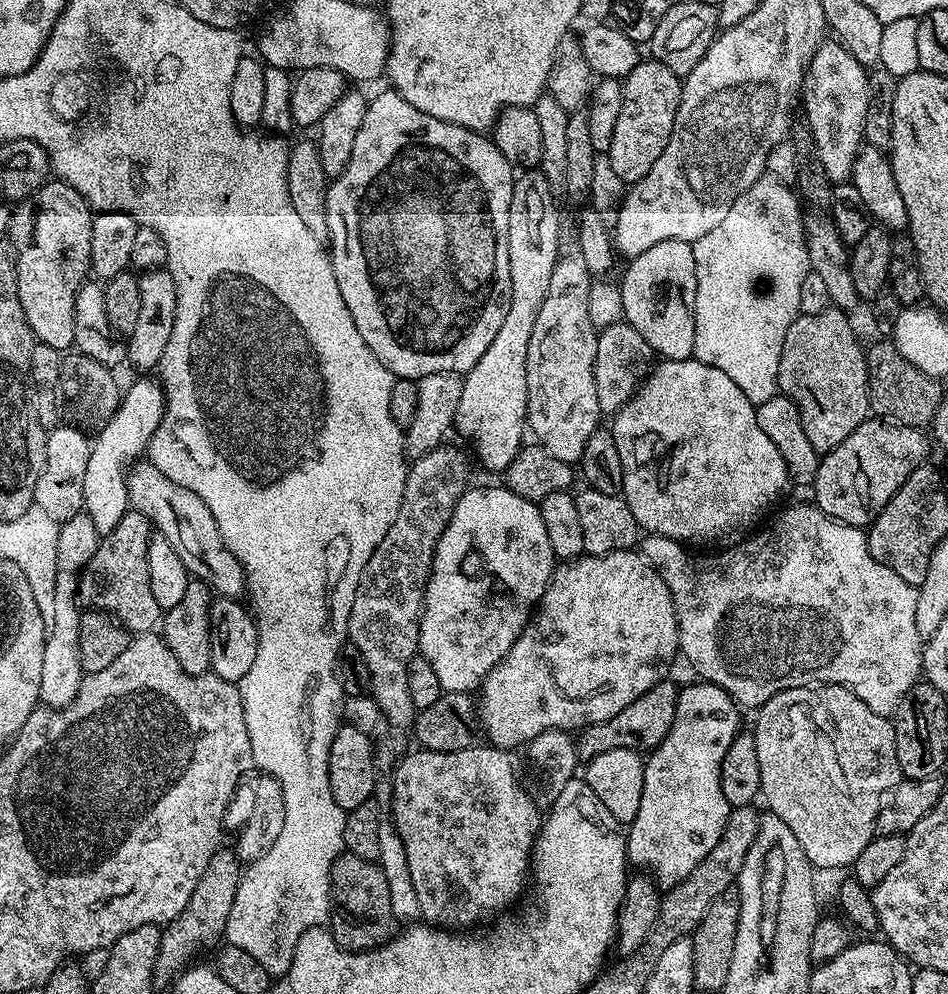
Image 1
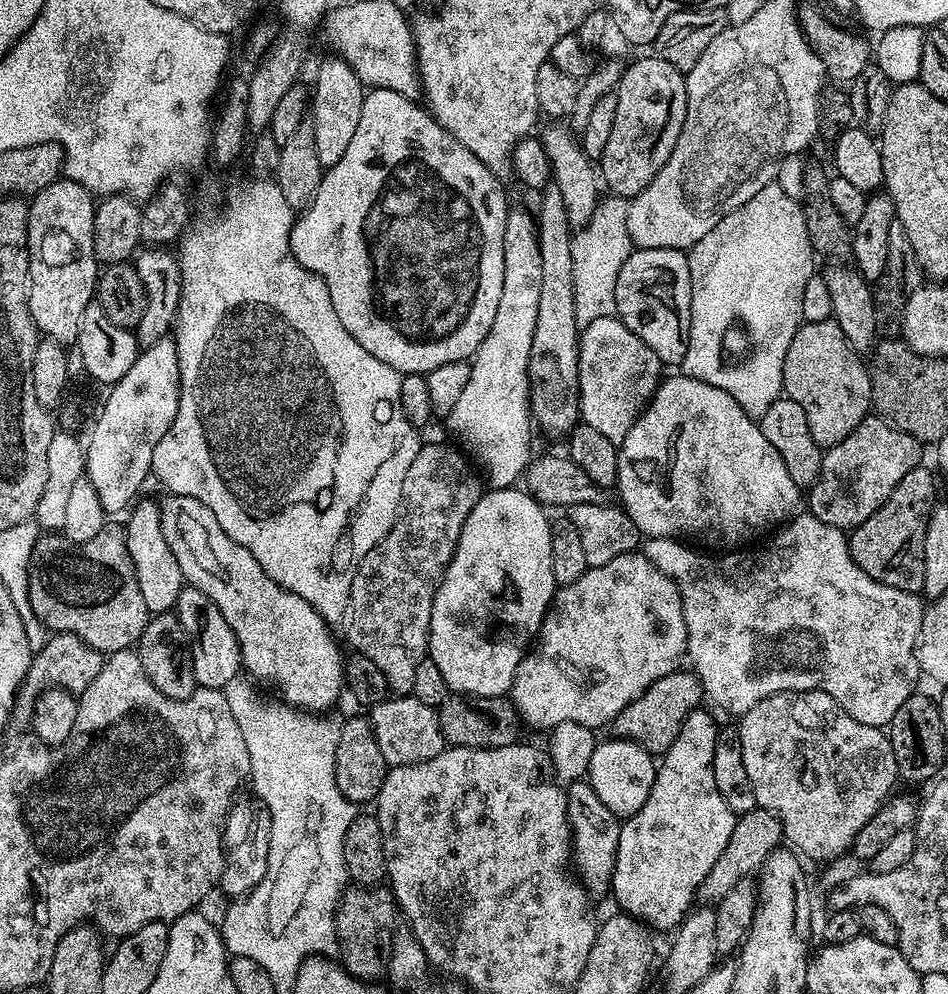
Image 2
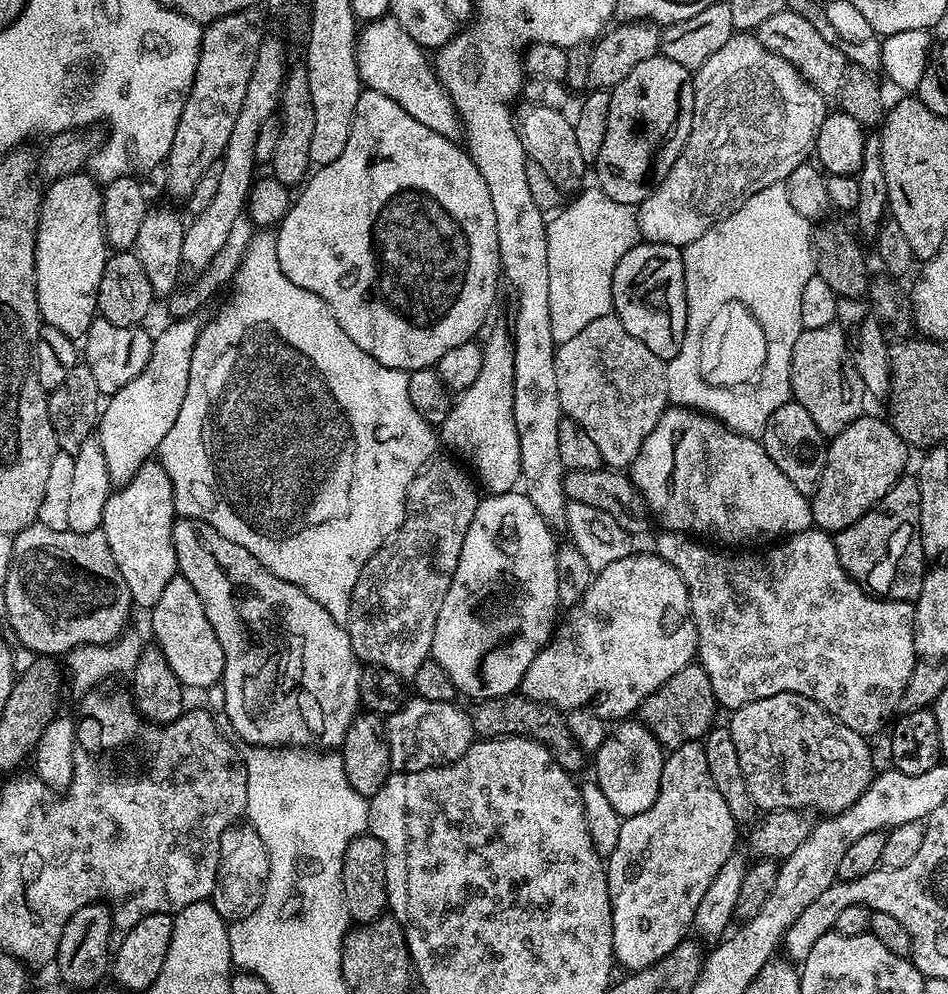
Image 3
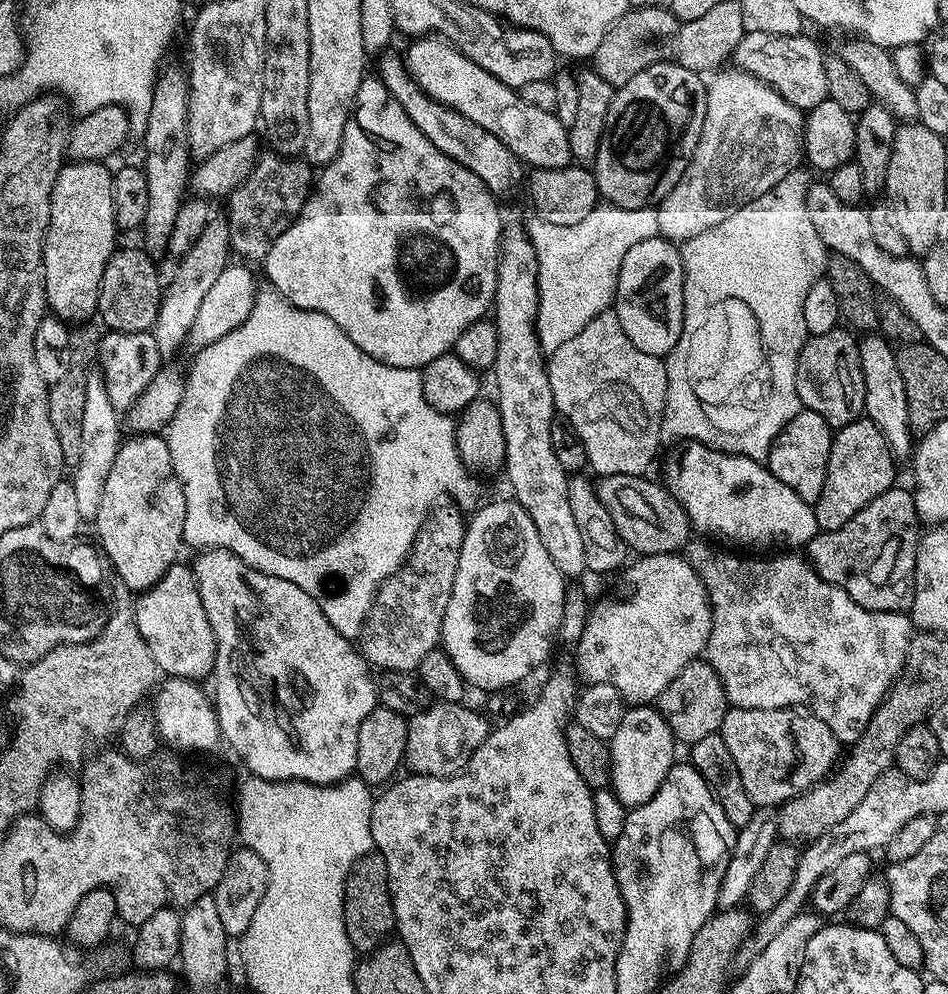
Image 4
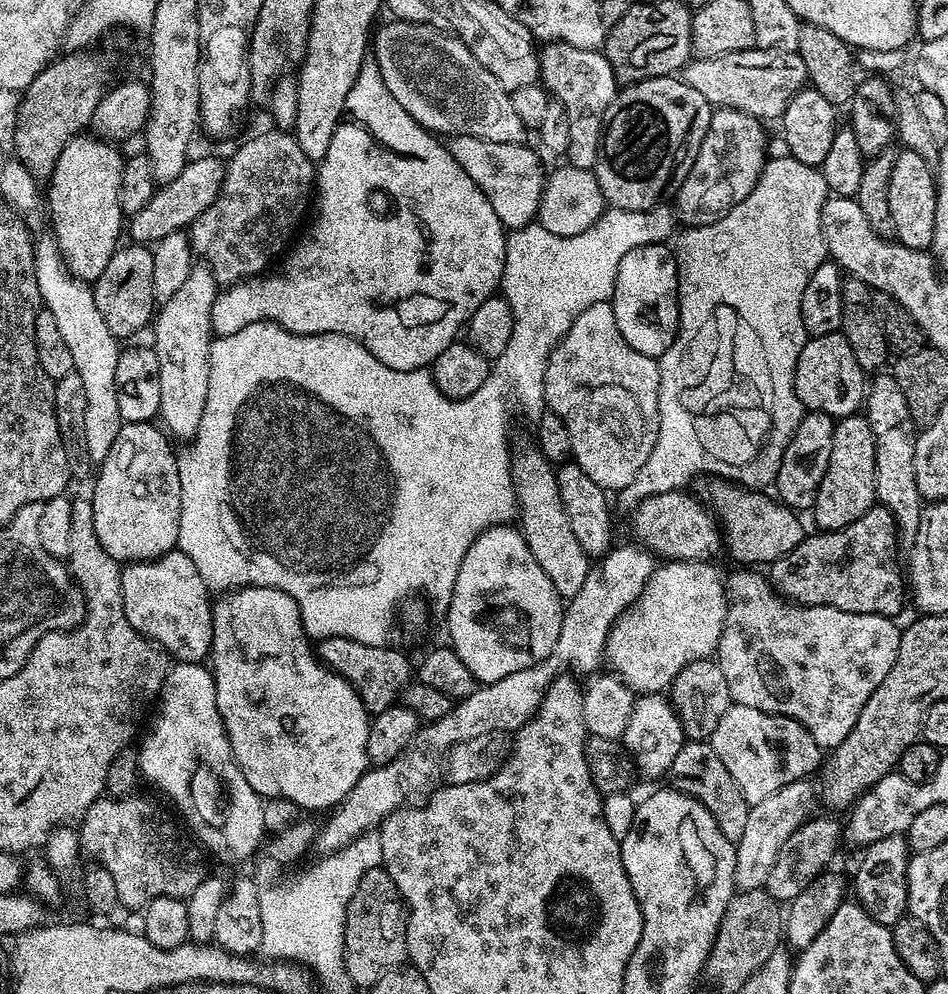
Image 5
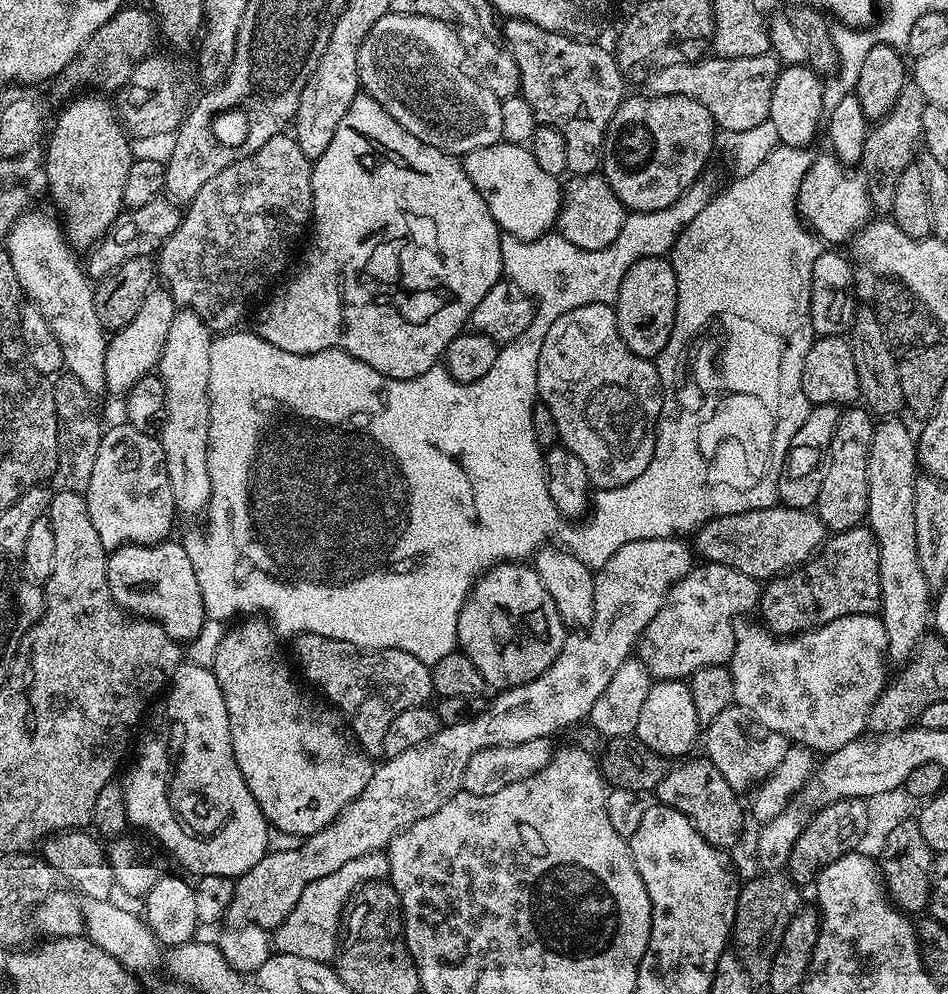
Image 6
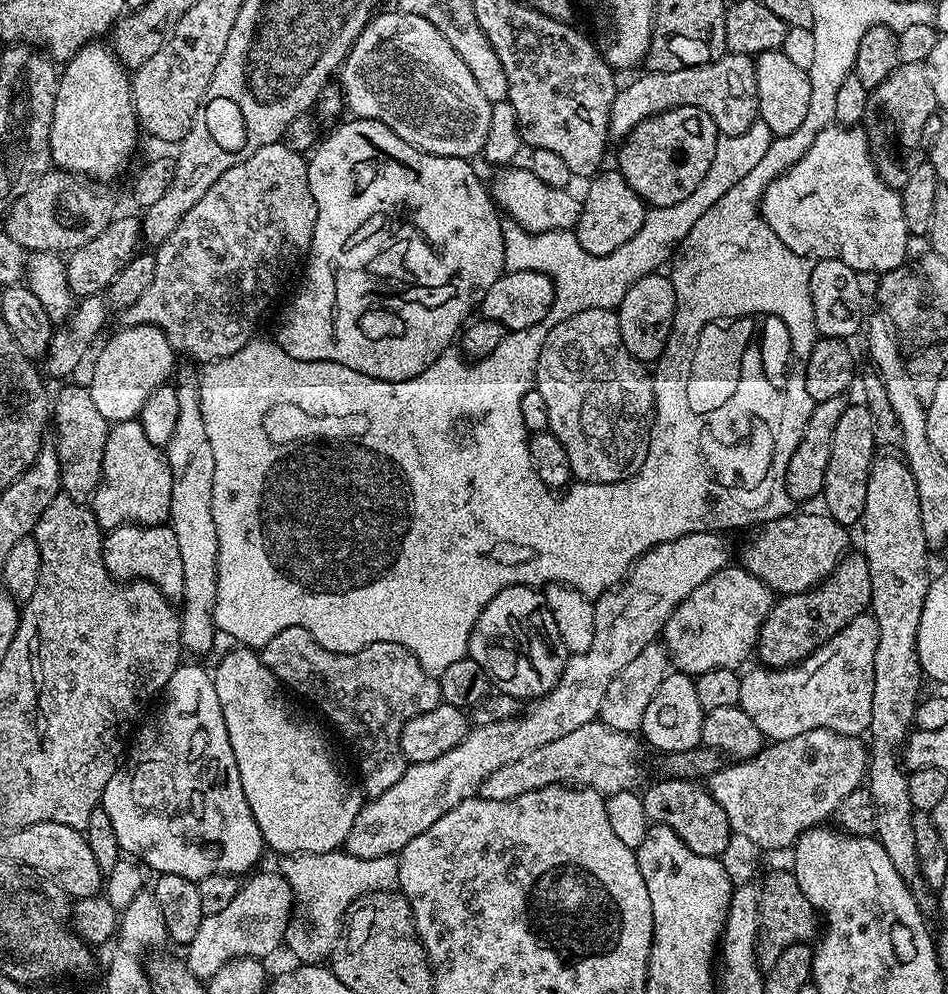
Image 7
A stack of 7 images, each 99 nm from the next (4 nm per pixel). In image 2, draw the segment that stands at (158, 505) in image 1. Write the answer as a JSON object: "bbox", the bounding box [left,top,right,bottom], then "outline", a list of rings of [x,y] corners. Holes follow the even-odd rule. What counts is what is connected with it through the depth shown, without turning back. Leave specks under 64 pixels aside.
{"bbox":[159,495,345,714],"outline":[[[165,495],[165,500],[159,501],[160,517],[162,518],[162,535],[166,538],[166,546],[170,546],[170,550],[174,550],[174,558],[178,558],[178,566],[182,570],[185,581],[191,587],[202,590],[202,594],[206,594],[206,598],[210,598],[214,602],[214,606],[218,606],[218,610],[222,610],[222,618],[226,618],[226,622],[230,626],[230,630],[234,630],[234,634],[238,638],[238,646],[240,647],[240,663],[245,673],[249,672],[256,680],[265,680],[268,684],[276,684],[276,688],[281,692],[283,703],[290,704],[294,708],[299,708],[309,714],[324,714],[336,704],[336,699],[340,696],[340,691],[345,691],[344,682],[344,662],[345,657],[340,656],[340,648],[332,641],[330,626],[320,617],[318,610],[314,610],[314,606],[310,606],[310,602],[306,602],[306,598],[298,598],[298,594],[286,591],[280,588],[278,582],[274,582],[274,578],[270,578],[266,574],[266,570],[262,570],[262,566],[258,562],[258,558],[254,558],[254,554],[250,554],[250,550],[246,550],[246,546],[238,546],[234,542],[234,538],[230,538],[226,534],[226,530],[222,530],[222,526],[218,526],[218,518],[214,518],[214,514],[202,502],[198,502],[198,498],[190,498],[189,496],[173,496]]]}

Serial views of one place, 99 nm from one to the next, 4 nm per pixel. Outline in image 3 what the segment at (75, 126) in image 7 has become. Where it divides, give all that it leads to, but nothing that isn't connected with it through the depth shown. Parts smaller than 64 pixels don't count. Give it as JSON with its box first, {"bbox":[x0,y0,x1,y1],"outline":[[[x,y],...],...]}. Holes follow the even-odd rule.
{"bbox":[36,171,110,341],"outline":[[[87,171],[53,180],[47,187],[42,192],[36,235],[36,293],[40,318],[44,324],[54,326],[54,330],[62,330],[62,334],[66,334],[71,340],[79,341],[88,335],[93,320],[97,319],[98,282],[102,282],[102,270],[110,255],[108,241],[104,239],[104,193],[101,185]]]}

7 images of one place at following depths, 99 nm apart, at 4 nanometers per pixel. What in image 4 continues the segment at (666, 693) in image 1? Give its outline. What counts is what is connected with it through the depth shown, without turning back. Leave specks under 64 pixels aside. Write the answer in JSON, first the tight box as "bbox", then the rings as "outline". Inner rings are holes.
{"bbox":[658,658,730,746],"outline":[[[697,658],[685,666],[682,674],[678,674],[678,678],[674,678],[666,690],[662,690],[658,707],[677,741],[681,745],[690,746],[698,742],[698,738],[706,738],[706,734],[719,732],[730,705],[722,682],[711,664],[707,659]]]}

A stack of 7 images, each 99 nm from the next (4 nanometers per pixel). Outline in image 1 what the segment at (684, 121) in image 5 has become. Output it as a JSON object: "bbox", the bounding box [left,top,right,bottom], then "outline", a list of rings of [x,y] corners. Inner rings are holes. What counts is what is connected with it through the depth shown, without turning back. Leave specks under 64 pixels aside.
{"bbox":[606,58,681,182],"outline":[[[651,58],[641,59],[640,65],[623,81],[618,122],[614,126],[612,141],[606,153],[606,159],[611,164],[614,172],[618,174],[618,178],[625,182],[641,180],[652,169],[654,162],[658,162],[676,121],[676,111],[680,105],[681,87],[681,77],[676,76],[674,70],[670,70],[662,62]]]}

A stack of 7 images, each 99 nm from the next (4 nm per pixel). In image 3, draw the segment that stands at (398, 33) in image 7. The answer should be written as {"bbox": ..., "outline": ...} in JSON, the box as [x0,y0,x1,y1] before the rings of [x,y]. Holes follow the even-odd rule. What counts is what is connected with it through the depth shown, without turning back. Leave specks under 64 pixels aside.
{"bbox":[516,101,588,194],"outline":[[[527,101],[517,107],[516,129],[529,159],[549,175],[561,193],[574,194],[583,187],[582,180],[588,171],[588,165],[579,151],[578,138],[575,137],[573,128],[574,122],[567,116],[568,114],[561,110]]]}

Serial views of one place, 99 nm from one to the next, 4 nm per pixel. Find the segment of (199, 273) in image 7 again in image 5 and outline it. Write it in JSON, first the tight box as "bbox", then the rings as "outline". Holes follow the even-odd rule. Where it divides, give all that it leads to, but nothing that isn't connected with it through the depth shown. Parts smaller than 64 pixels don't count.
{"bbox":[190,130,314,285],"outline":[[[271,130],[252,136],[227,161],[224,181],[218,198],[190,225],[191,248],[205,265],[212,269],[217,285],[239,284],[253,276],[259,276],[269,267],[268,263],[279,257],[289,247],[288,239],[300,224],[308,199],[314,196],[314,164],[302,154],[295,135],[288,130]]]}

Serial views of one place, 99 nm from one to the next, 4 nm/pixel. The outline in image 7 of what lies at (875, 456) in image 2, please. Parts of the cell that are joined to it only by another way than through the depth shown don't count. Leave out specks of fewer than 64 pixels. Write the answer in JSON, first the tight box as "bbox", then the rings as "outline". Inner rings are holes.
{"bbox":[822,402,877,526],"outline":[[[863,402],[849,403],[848,408],[842,410],[842,418],[838,418],[838,426],[834,426],[834,438],[830,442],[830,462],[826,466],[822,493],[827,515],[832,516],[839,524],[853,526],[852,524],[861,523],[866,506],[866,486],[877,452],[870,410]]]}

